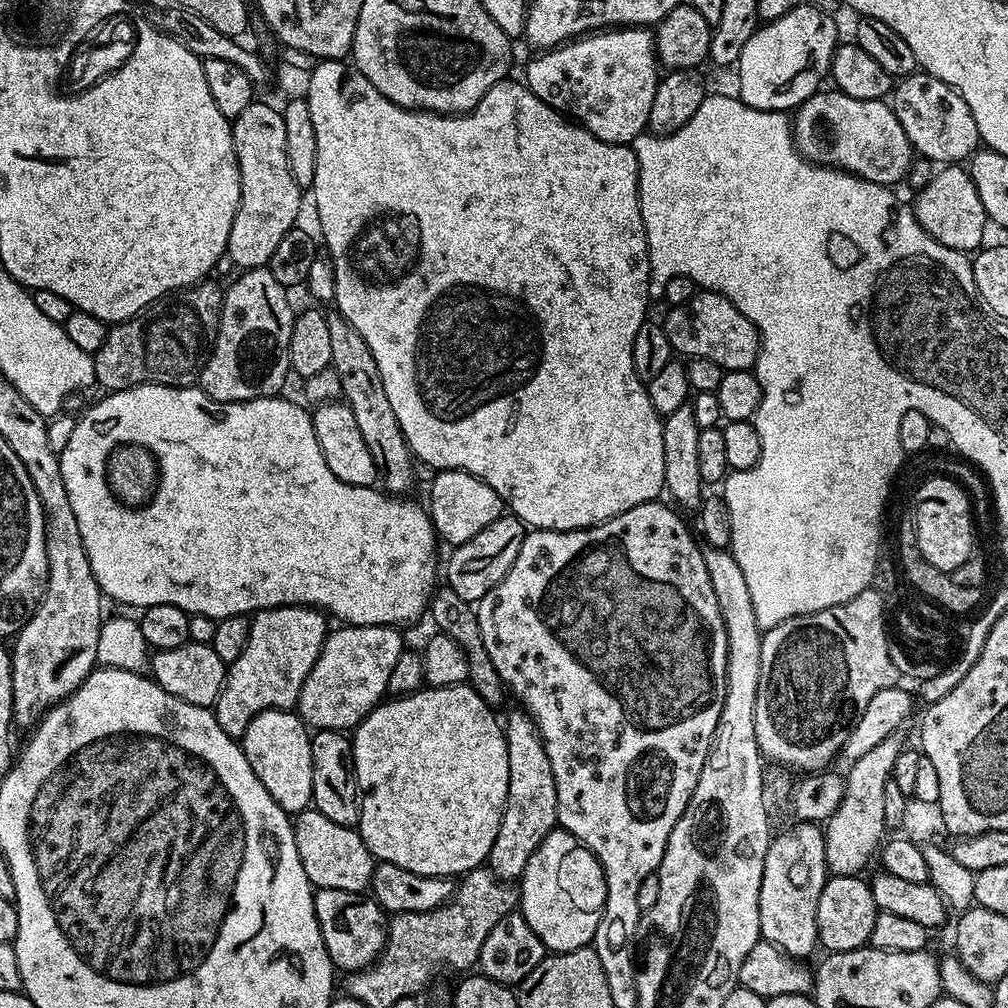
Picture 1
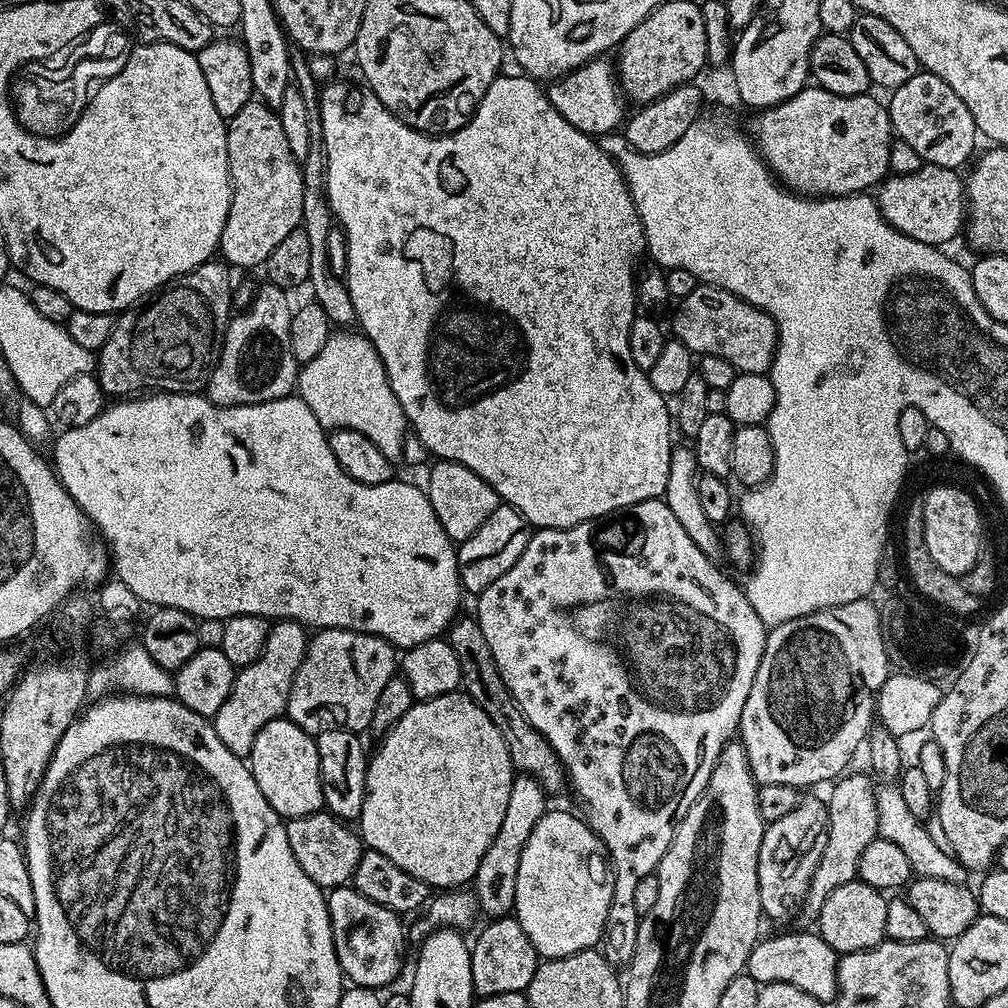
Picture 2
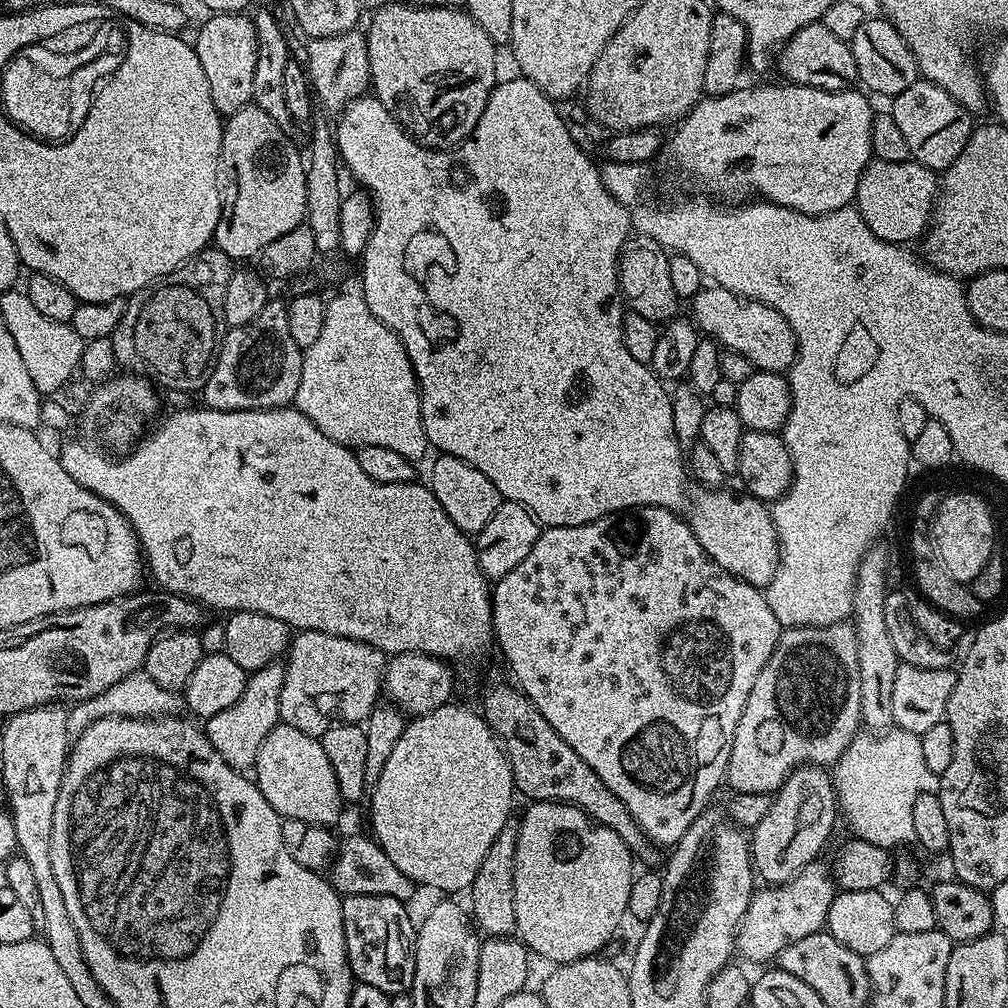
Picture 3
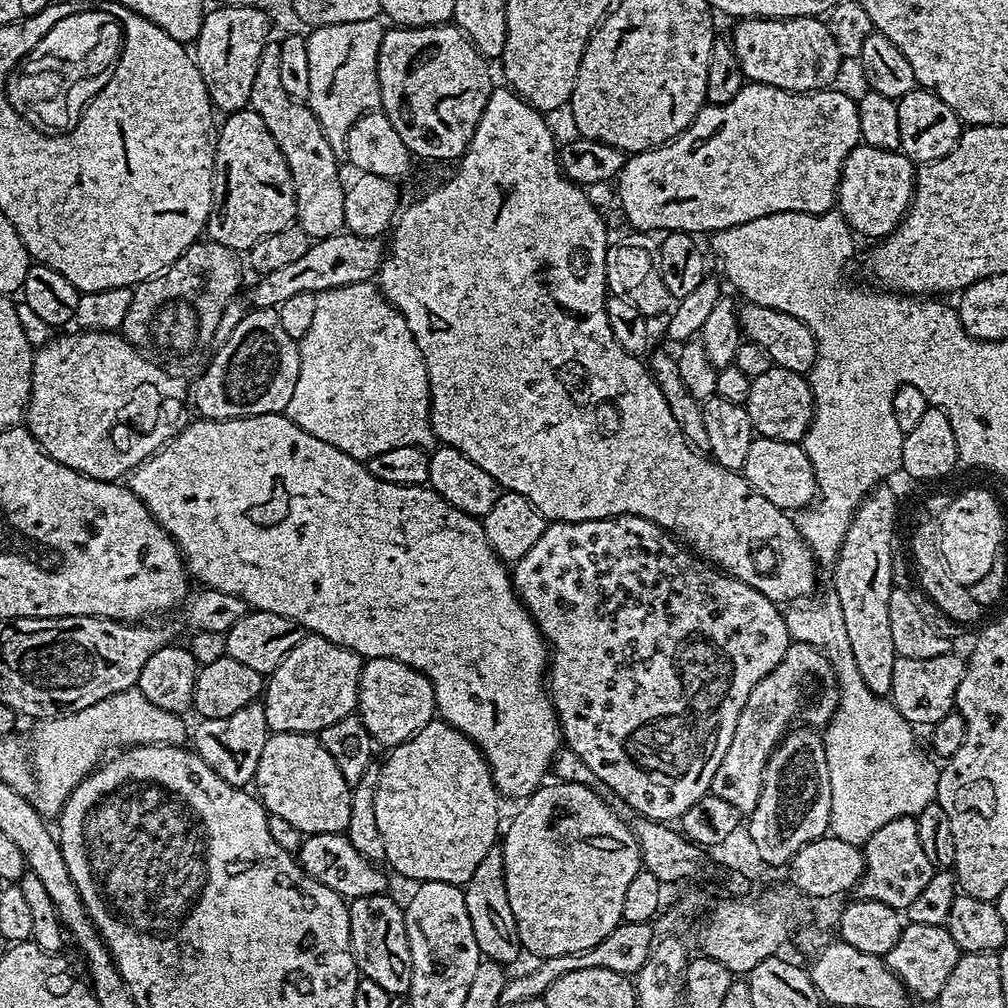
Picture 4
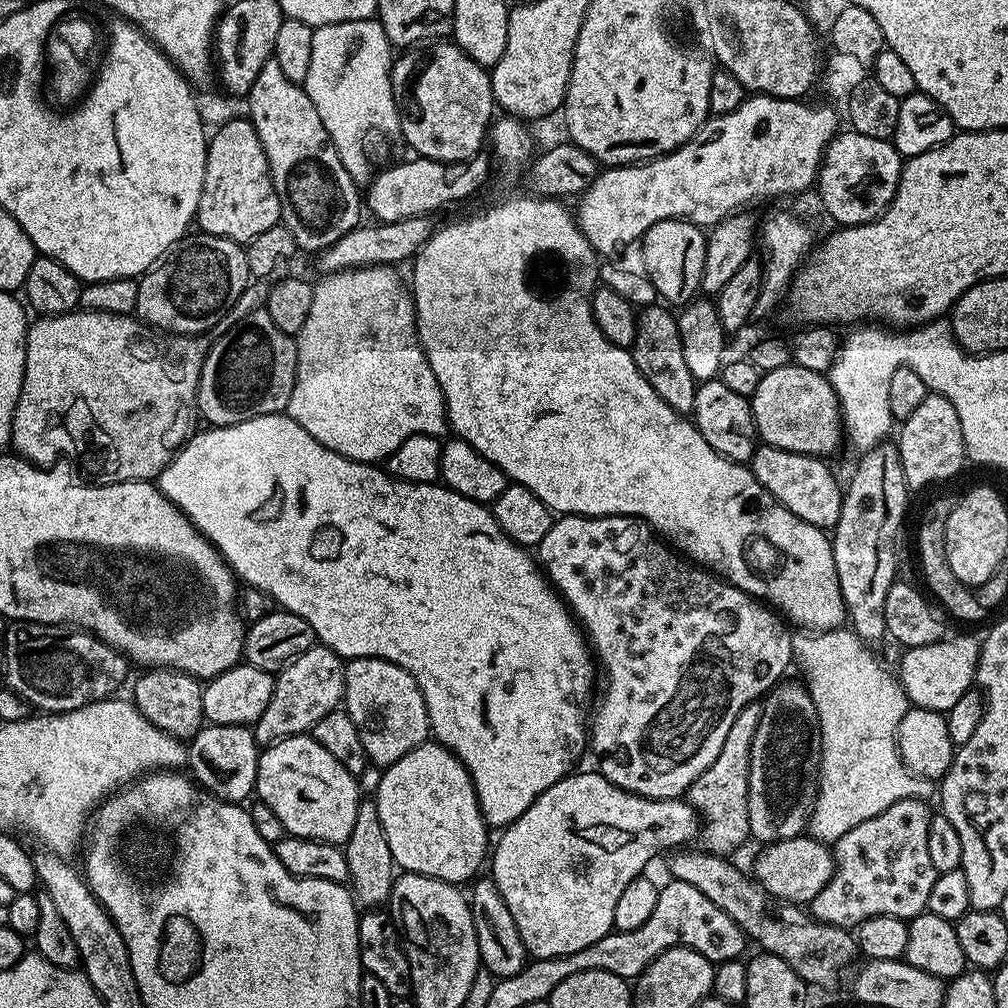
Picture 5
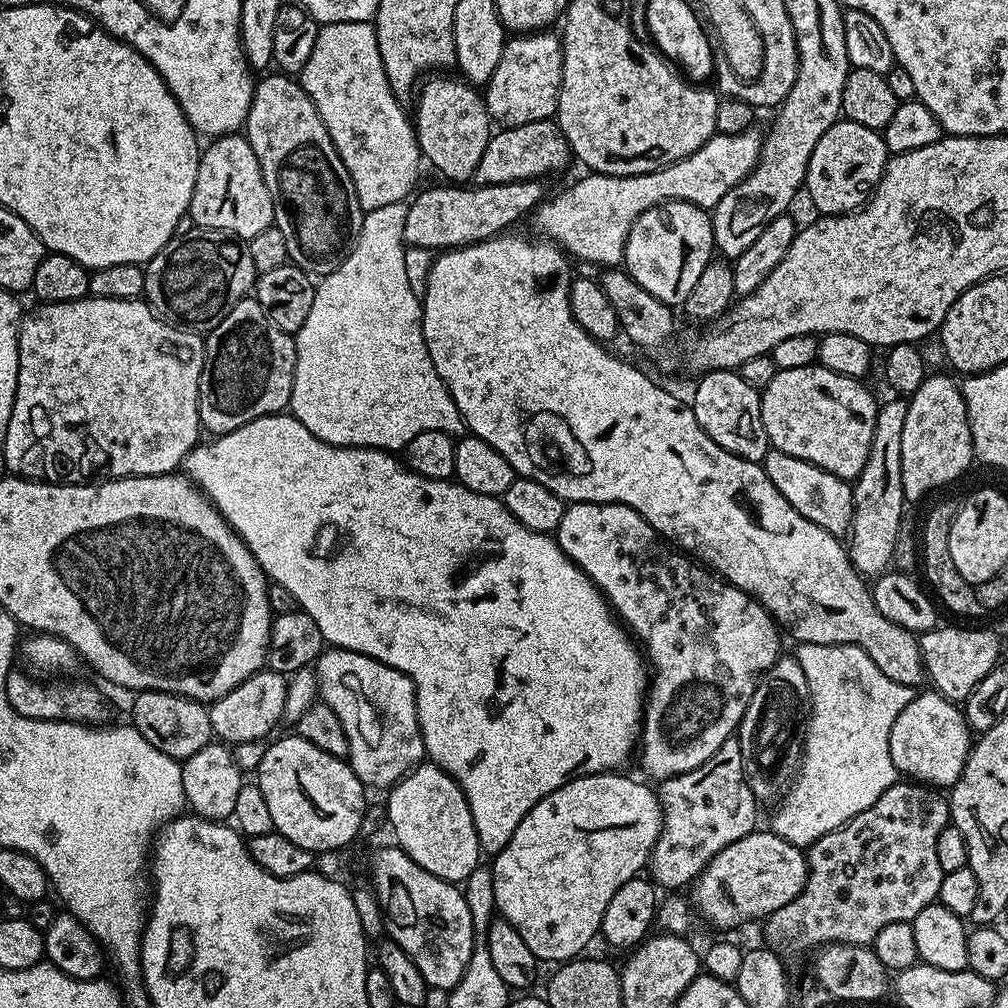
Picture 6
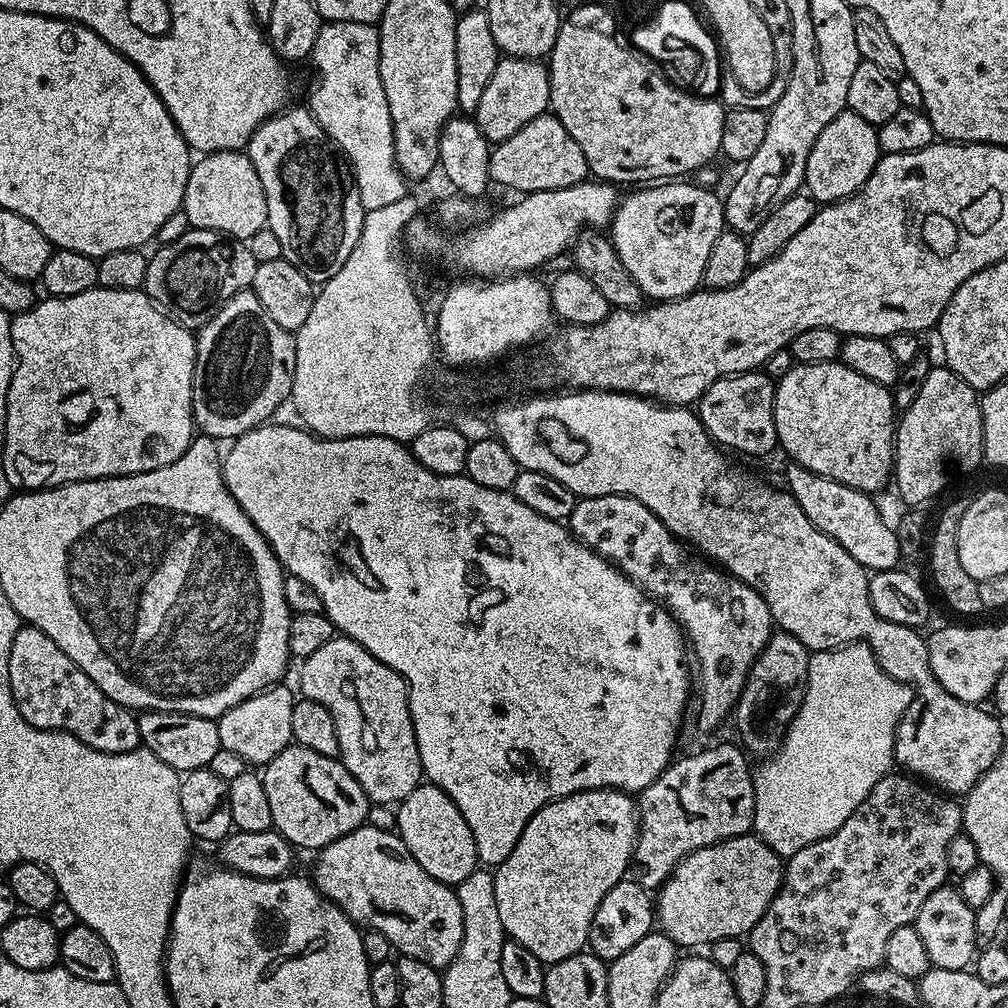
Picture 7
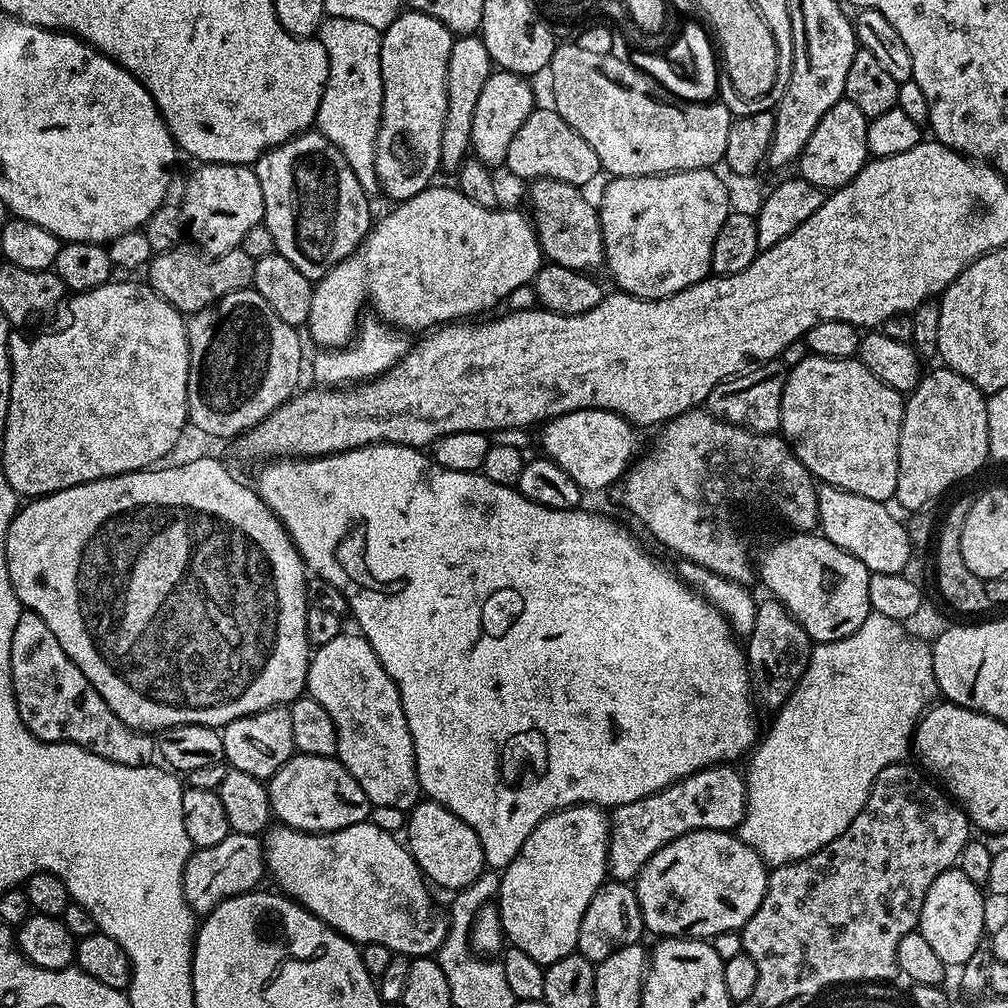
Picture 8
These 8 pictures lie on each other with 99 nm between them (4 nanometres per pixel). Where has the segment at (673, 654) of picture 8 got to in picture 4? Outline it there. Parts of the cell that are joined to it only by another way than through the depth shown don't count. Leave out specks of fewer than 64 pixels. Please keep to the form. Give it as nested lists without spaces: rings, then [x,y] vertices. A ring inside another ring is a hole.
[[[278,412],[274,414],[262,414],[261,416],[243,416],[237,420],[205,420],[203,418],[196,418],[193,424],[191,421],[175,438],[169,440],[156,455],[144,461],[141,467],[131,473],[130,487],[132,493],[140,500],[143,500],[145,506],[150,510],[152,517],[172,535],[176,545],[180,547],[180,555],[184,557],[184,562],[188,566],[189,573],[191,573],[195,579],[197,576],[198,579],[204,580],[200,582],[203,582],[207,587],[226,590],[226,594],[241,596],[242,599],[247,602],[249,609],[282,614],[286,618],[297,620],[300,627],[307,630],[311,635],[321,636],[330,642],[342,645],[344,648],[354,650],[362,658],[371,658],[374,656],[390,658],[391,660],[402,662],[406,666],[410,666],[414,670],[421,672],[426,679],[432,681],[432,685],[434,686],[434,698],[436,699],[436,710],[439,719],[443,720],[445,724],[454,726],[462,734],[466,734],[466,738],[470,738],[477,744],[486,759],[488,759],[488,765],[490,766],[492,777],[494,778],[494,786],[501,797],[520,796],[519,798],[527,798],[545,783],[546,777],[544,777],[544,775],[546,775],[547,772],[549,775],[550,769],[553,767],[554,761],[562,748],[560,718],[556,714],[556,708],[552,704],[552,697],[548,695],[548,689],[546,687],[546,669],[550,663],[550,649],[545,641],[544,635],[540,633],[536,619],[528,613],[524,603],[520,601],[516,587],[512,585],[509,565],[501,560],[496,551],[492,549],[484,533],[484,525],[477,517],[466,514],[454,506],[450,506],[450,502],[446,502],[433,488],[427,486],[418,488],[414,486],[394,486],[394,482],[382,482],[378,478],[374,478],[374,474],[370,474],[370,470],[361,463],[361,461],[350,458],[350,454],[342,454],[342,450],[330,446],[330,442],[326,442],[322,438],[314,438],[314,434],[306,434],[306,430],[302,430],[292,419]]]

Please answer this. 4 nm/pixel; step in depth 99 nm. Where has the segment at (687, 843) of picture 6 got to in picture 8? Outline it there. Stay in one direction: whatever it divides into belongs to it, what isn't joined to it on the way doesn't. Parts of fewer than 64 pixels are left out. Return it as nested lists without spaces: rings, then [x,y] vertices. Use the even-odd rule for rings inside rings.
[[[713,766],[703,768],[681,780],[675,780],[660,792],[650,794],[638,802],[626,802],[615,805],[610,812],[610,835],[608,838],[608,870],[611,879],[620,880],[623,884],[632,884],[636,875],[674,838],[690,834],[694,830],[718,830],[726,832],[739,829],[744,820],[744,812],[748,809],[748,786],[743,775],[735,772],[732,766]]]

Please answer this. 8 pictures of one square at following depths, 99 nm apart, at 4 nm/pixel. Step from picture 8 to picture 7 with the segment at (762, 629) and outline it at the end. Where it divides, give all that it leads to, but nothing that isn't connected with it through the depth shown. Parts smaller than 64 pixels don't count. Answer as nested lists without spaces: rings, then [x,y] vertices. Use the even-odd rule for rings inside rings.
[[[776,630],[749,670],[742,694],[736,702],[734,717],[736,716],[736,728],[740,731],[739,743],[753,757],[767,758],[780,747],[784,733],[804,701],[809,655],[808,648],[802,646],[794,634]]]

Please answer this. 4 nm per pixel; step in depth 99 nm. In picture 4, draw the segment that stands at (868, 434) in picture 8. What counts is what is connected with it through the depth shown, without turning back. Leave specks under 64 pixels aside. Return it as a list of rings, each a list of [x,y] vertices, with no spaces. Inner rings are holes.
[[[773,366],[766,374],[752,377],[750,398],[747,402],[750,422],[759,435],[778,438],[782,442],[800,442],[812,425],[814,401],[807,375]]]

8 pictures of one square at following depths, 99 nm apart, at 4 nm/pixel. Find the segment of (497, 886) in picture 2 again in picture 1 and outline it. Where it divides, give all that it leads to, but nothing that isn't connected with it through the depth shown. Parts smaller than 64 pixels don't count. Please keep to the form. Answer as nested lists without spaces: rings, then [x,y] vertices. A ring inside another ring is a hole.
[[[515,710],[508,716],[508,724],[503,725],[508,761],[510,762],[510,782],[508,797],[502,814],[502,822],[498,826],[498,838],[494,838],[494,846],[490,846],[486,866],[499,880],[505,882],[519,881],[526,870],[526,862],[530,862],[530,854],[538,850],[542,838],[557,827],[556,811],[558,798],[554,790],[554,770],[550,770],[550,758],[546,758],[544,740],[536,723],[523,710]]]

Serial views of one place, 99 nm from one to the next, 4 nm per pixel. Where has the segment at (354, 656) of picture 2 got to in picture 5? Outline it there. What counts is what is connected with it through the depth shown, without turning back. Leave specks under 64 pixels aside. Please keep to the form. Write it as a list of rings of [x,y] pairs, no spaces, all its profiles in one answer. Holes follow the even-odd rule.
[[[319,642],[313,644],[302,654],[298,654],[298,658],[290,661],[275,677],[274,694],[270,694],[270,702],[266,705],[266,710],[262,710],[262,718],[258,718],[254,725],[257,745],[267,746],[291,736],[311,733],[312,727],[318,722],[318,718],[326,718],[326,714],[337,711],[344,699],[345,667],[345,661],[333,648],[326,648]]]

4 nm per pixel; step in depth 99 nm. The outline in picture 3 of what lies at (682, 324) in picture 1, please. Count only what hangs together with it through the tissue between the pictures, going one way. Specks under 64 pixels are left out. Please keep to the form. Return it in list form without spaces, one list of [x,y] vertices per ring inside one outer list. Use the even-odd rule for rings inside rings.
[[[715,286],[701,287],[700,291],[691,297],[690,304],[690,316],[697,329],[705,337],[715,340],[721,349],[742,354],[742,358],[746,358],[753,369],[762,372],[784,374],[791,368],[796,357],[796,335],[790,322],[786,322],[786,318],[782,318],[778,310]]]

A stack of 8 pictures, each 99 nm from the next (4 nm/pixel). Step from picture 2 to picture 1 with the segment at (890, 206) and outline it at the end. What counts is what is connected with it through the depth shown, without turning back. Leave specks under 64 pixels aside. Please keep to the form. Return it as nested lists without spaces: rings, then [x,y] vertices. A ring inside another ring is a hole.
[[[944,166],[932,177],[925,188],[915,193],[914,211],[916,220],[942,246],[972,254],[985,243],[984,231],[990,228],[990,217],[982,206],[982,198],[974,186],[971,175],[960,166]]]

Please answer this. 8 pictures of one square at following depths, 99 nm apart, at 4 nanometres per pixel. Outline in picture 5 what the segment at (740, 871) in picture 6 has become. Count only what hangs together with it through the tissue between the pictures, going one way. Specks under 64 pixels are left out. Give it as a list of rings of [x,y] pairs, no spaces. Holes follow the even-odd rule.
[[[801,834],[769,844],[756,860],[756,872],[760,885],[767,889],[769,897],[780,902],[799,906],[807,905],[830,882],[836,869],[833,849],[825,841],[815,840],[811,834]],[[777,896],[777,898],[776,898]]]

